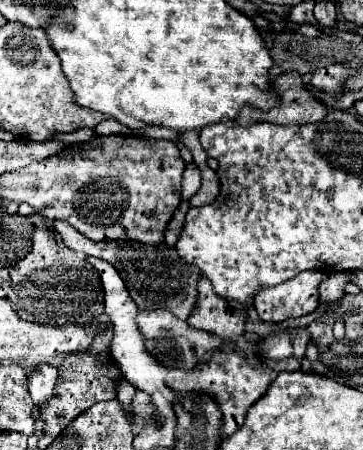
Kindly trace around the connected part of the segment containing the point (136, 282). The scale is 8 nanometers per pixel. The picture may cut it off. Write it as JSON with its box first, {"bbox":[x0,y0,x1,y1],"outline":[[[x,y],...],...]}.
{"bbox":[53,220,201,320],"outline":[[[55,220],[53,228],[61,234],[63,242],[71,250],[83,252],[87,256],[97,256],[97,258],[111,262],[119,270],[121,278],[125,280],[127,290],[129,290],[131,298],[135,300],[135,304],[139,306],[139,310],[165,308],[181,320],[187,320],[191,316],[191,310],[195,308],[195,302],[197,302],[197,288],[195,286],[201,278],[201,272],[197,270],[197,266],[185,264],[177,256],[175,248],[169,248],[165,242],[159,246],[147,246],[147,244],[129,242],[129,240],[91,242],[89,238],[83,238],[83,234],[79,234],[71,224],[67,224],[63,220]]]}

